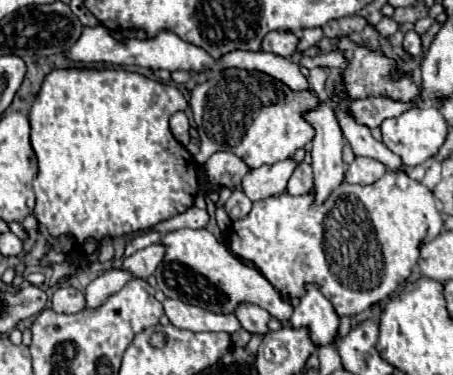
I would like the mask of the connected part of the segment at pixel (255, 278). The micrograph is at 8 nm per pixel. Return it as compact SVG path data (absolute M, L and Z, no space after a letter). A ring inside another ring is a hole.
M175 230L163 236L163 244L167 246L167 252L155 270L155 278L157 288L167 298L199 306L213 314L235 314L241 304L255 304L265 308L281 322L291 318L291 302L279 294L255 266L245 264L235 254L231 254L209 230Z

